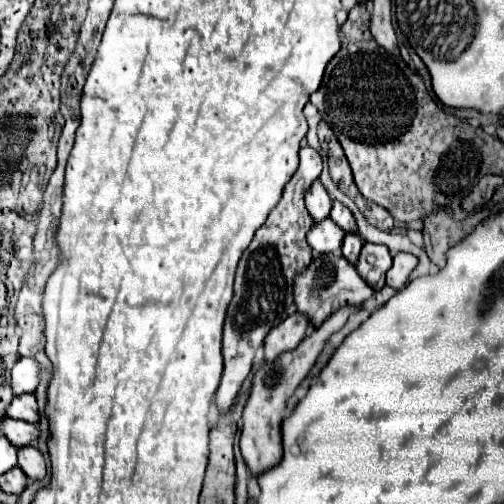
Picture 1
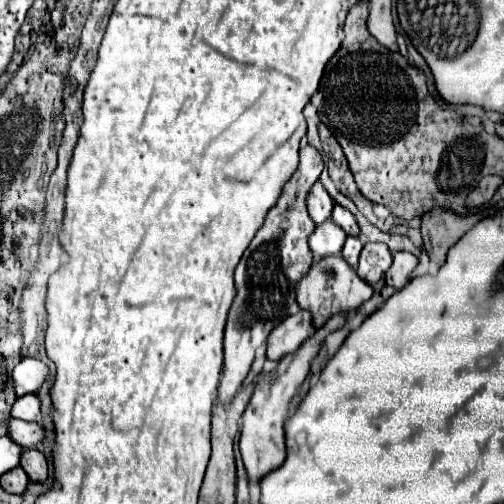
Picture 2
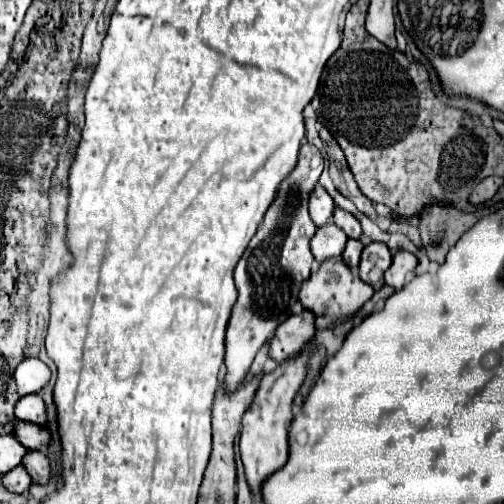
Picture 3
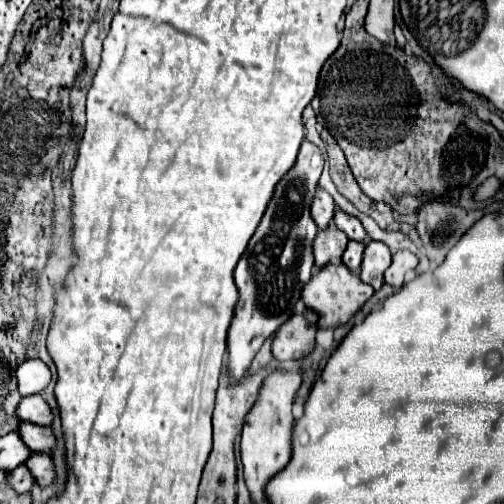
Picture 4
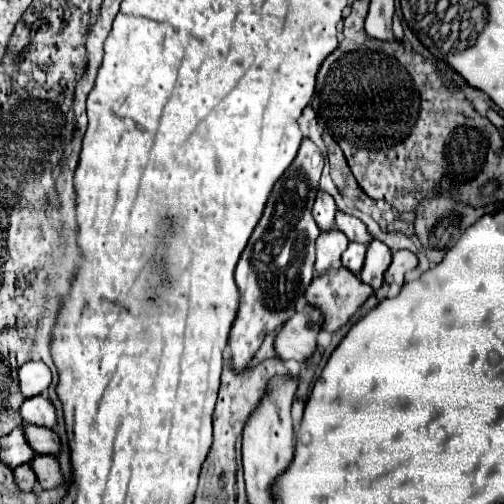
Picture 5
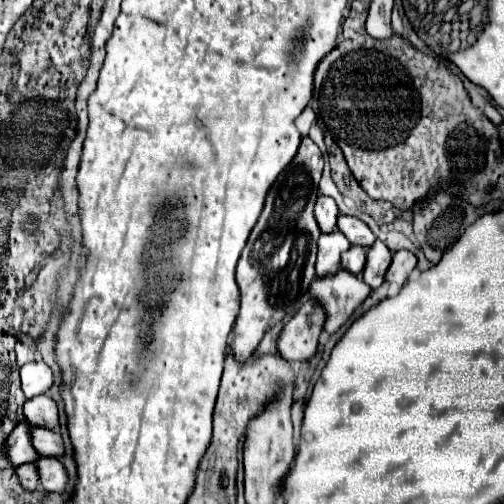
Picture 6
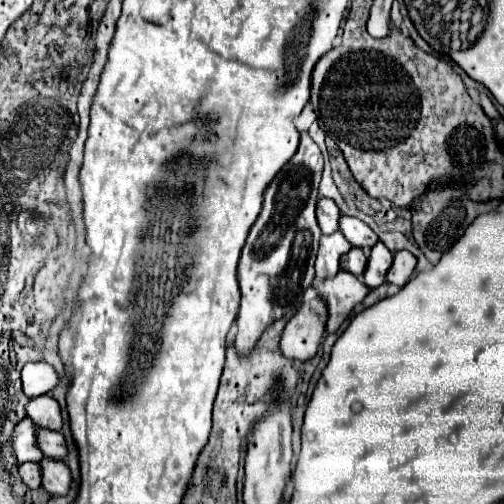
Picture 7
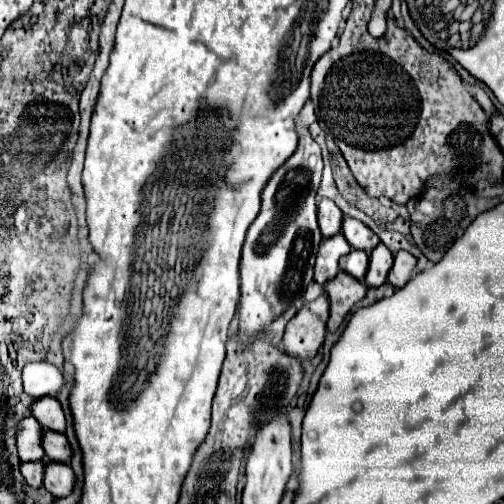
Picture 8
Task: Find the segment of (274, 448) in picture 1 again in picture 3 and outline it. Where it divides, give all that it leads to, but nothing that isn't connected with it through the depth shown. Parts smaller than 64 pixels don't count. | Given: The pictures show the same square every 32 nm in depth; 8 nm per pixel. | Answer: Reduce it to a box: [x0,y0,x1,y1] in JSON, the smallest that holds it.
[240,352,310,490]

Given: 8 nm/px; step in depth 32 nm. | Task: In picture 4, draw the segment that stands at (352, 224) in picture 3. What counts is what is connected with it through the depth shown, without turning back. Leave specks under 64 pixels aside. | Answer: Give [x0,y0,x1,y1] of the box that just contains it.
[334,210,368,242]

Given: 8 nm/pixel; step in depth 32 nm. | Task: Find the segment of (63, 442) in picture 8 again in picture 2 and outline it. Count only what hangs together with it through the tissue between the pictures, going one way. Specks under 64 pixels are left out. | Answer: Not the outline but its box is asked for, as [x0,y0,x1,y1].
[8,420,44,448]

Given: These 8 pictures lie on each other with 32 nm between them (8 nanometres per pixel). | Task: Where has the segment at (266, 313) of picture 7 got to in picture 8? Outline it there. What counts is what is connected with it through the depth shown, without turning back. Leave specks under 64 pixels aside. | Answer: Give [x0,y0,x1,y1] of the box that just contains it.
[240,126,322,344]

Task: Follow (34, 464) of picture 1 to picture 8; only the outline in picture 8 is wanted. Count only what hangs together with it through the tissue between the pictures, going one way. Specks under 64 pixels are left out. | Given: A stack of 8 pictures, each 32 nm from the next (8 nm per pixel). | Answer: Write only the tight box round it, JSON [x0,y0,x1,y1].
[44,462,76,498]

